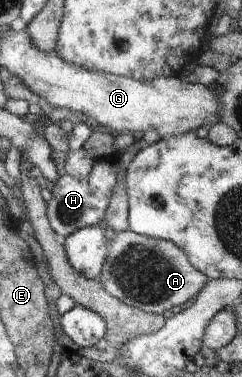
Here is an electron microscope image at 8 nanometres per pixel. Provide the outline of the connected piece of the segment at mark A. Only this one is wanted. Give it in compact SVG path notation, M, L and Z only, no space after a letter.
M129 229L110 235L100 281L103 288L123 304L160 315L195 299L208 279L193 267L186 252L173 241L149 238Z

